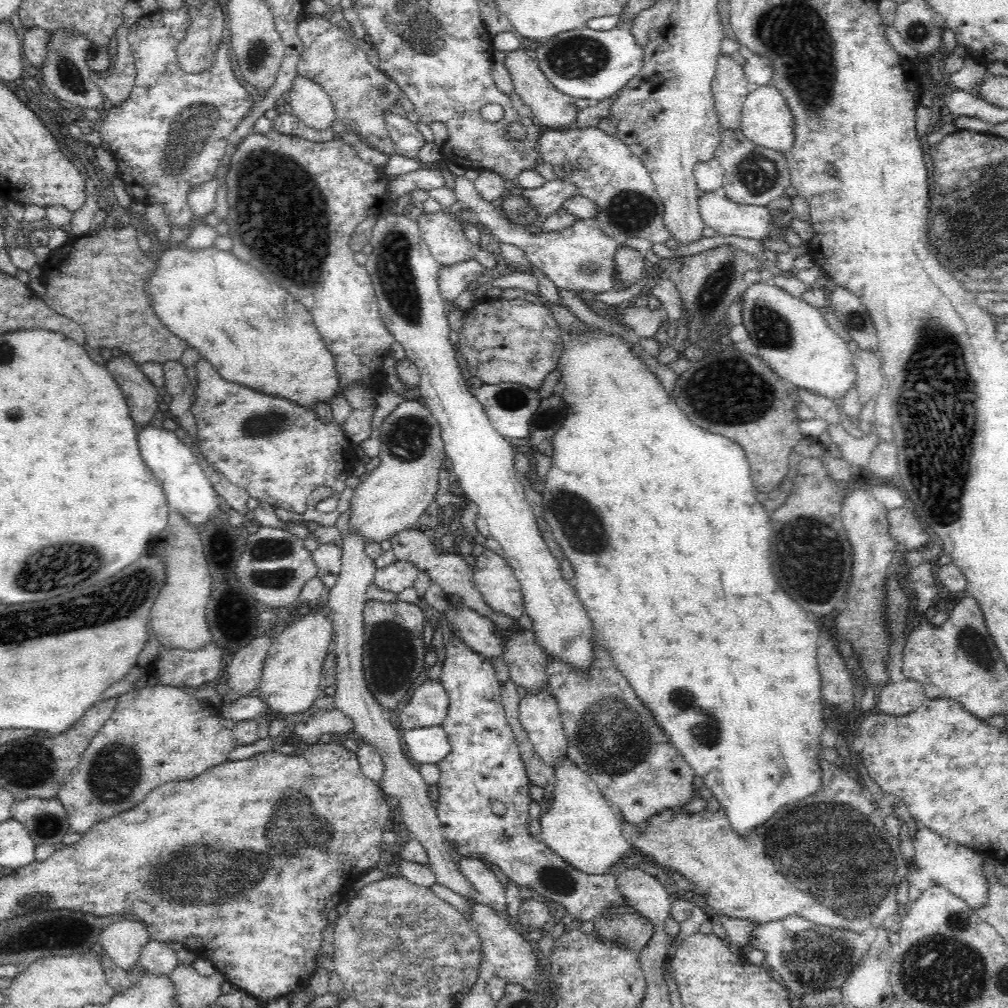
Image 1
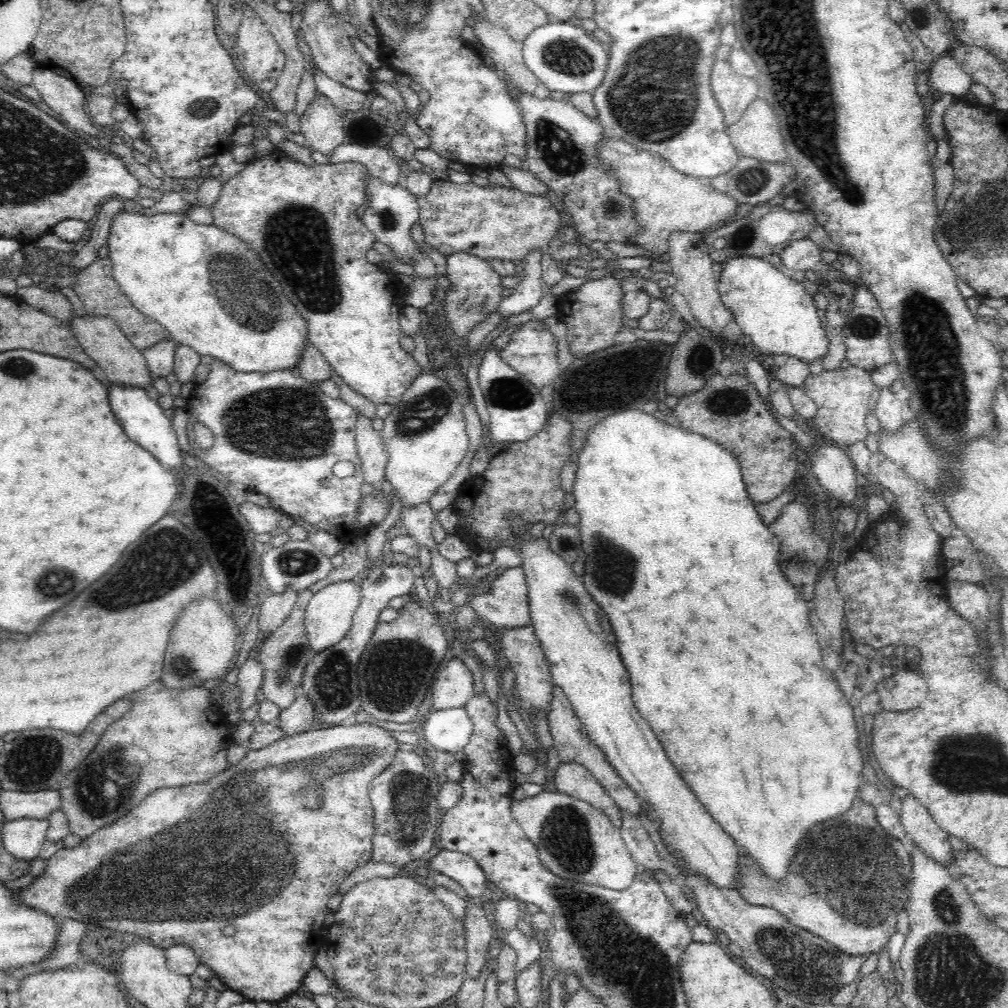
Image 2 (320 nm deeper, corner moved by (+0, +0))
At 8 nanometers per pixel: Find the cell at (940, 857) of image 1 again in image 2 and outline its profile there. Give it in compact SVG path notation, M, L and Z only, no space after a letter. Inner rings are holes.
M907 794L896 804L899 807L901 823L912 841L943 867L950 864L952 847L949 835L938 827L928 809L911 794Z

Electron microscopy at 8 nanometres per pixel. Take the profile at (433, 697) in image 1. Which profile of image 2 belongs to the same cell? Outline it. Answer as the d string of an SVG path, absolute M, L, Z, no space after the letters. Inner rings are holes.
M453 658L440 670L432 689L432 709L464 707L474 696L474 677L460 658Z

